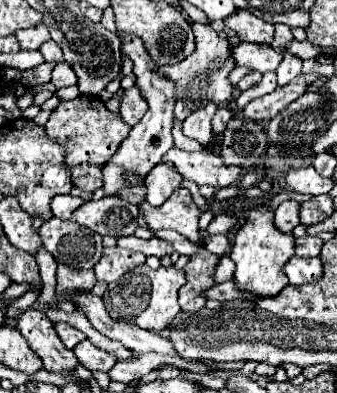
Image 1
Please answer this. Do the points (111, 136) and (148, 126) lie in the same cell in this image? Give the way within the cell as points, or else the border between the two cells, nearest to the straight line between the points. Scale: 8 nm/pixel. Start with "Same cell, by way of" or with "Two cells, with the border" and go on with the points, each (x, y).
Two cells, with the border (102, 187), (103, 167), (115, 155), (120, 144), (129, 136), (131, 127)

